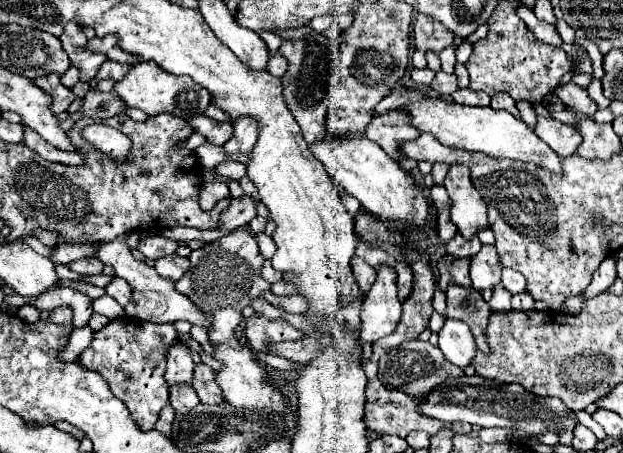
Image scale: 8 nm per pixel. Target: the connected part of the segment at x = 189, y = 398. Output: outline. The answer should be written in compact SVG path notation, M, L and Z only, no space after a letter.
M171 387L169 393L171 393L169 401L171 401L177 415L189 413L199 403L199 397L193 391L193 387Z

